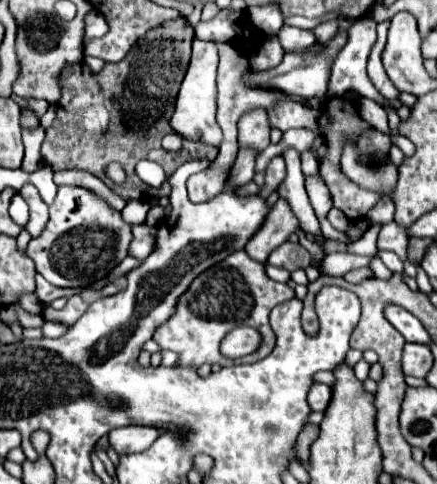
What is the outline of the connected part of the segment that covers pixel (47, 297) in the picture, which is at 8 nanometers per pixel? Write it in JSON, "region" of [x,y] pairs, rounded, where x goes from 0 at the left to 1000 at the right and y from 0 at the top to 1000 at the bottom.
{"region":[[[85,568],[80,576],[85,576],[85,597],[80,597],[80,605],[89,610],[89,618],[94,618],[103,630],[112,630],[121,618],[135,618],[135,614],[162,614],[162,605],[167,605],[167,597],[135,597],[135,593],[108,585],[94,568]]]}

